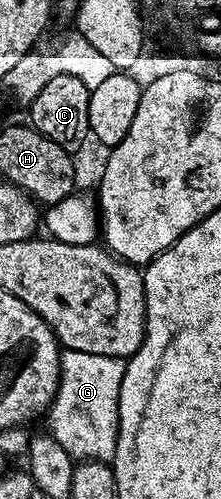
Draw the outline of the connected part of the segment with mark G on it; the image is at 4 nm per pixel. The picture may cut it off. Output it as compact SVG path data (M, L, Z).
M62 351L61 381L47 413L47 432L74 461L112 461L117 445L119 386L123 386L125 361L123 356Z

